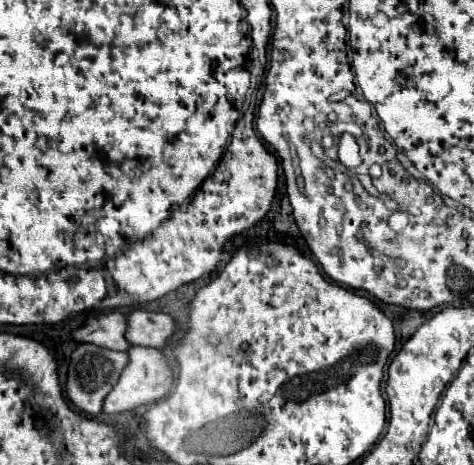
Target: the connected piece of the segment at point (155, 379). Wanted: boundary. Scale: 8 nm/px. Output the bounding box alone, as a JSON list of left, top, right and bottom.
[102,347,172,415]

